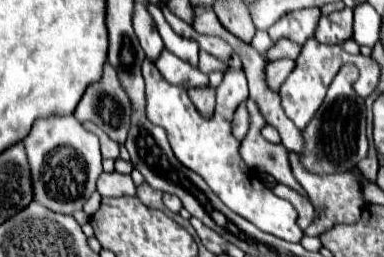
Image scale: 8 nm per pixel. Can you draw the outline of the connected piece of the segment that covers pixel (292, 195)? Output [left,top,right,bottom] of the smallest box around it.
[273,185,315,229]

